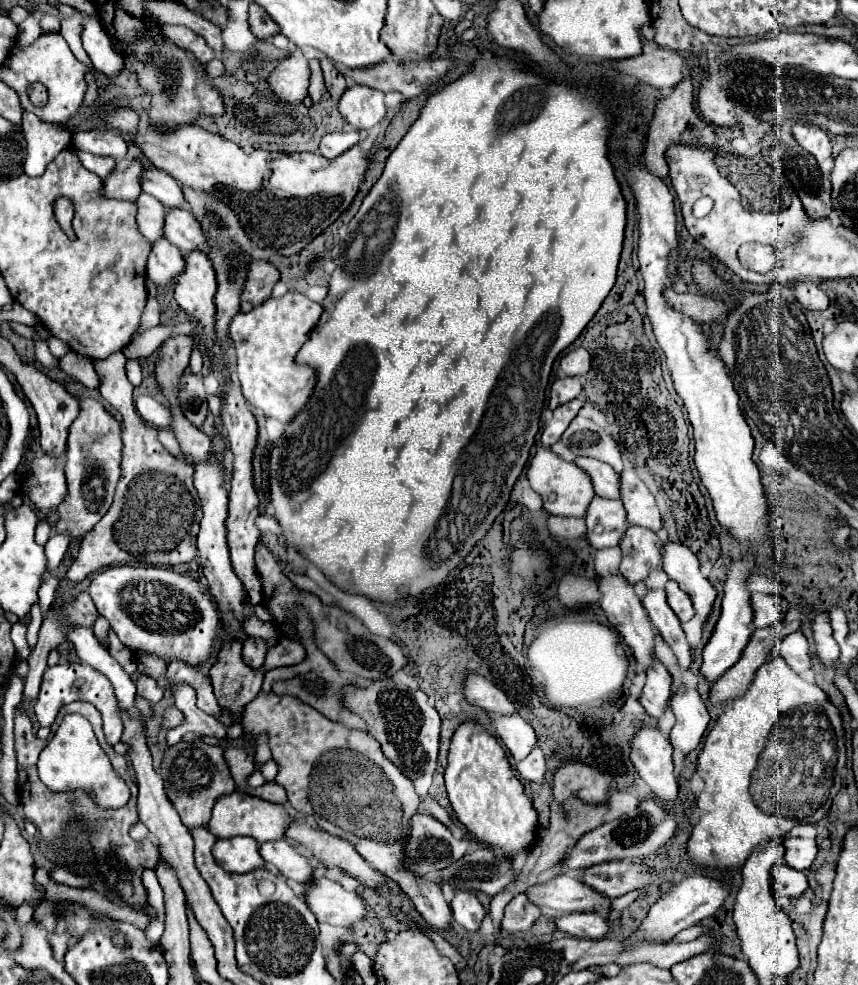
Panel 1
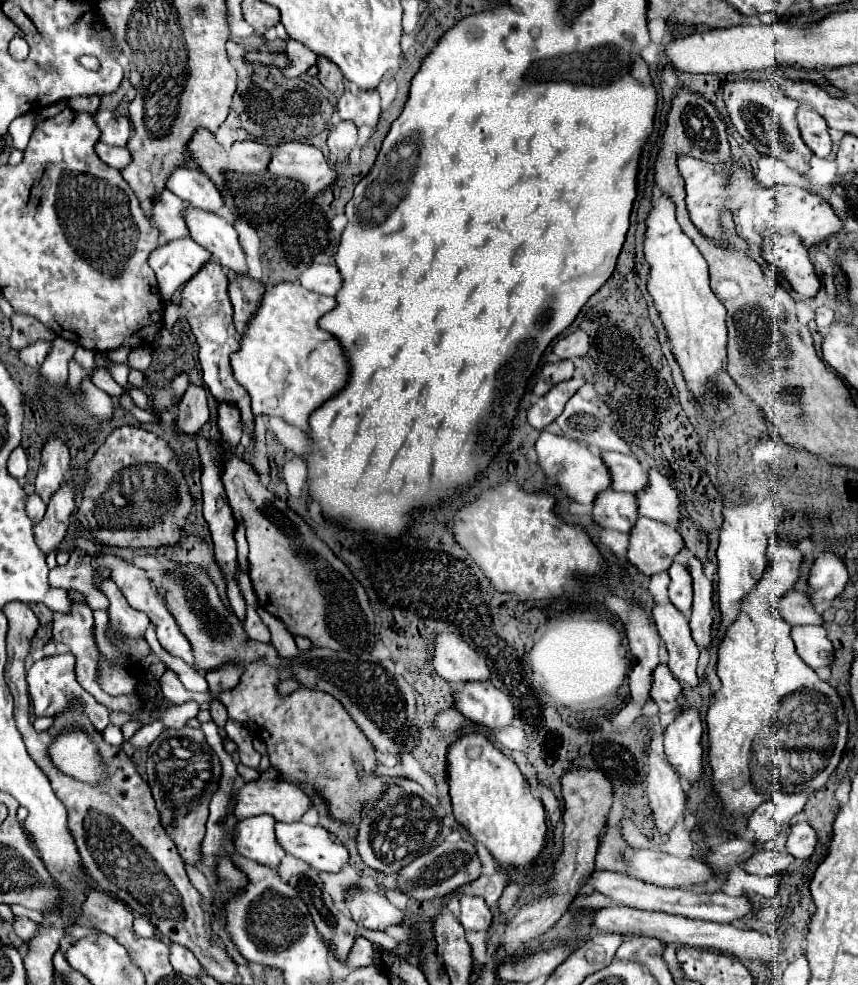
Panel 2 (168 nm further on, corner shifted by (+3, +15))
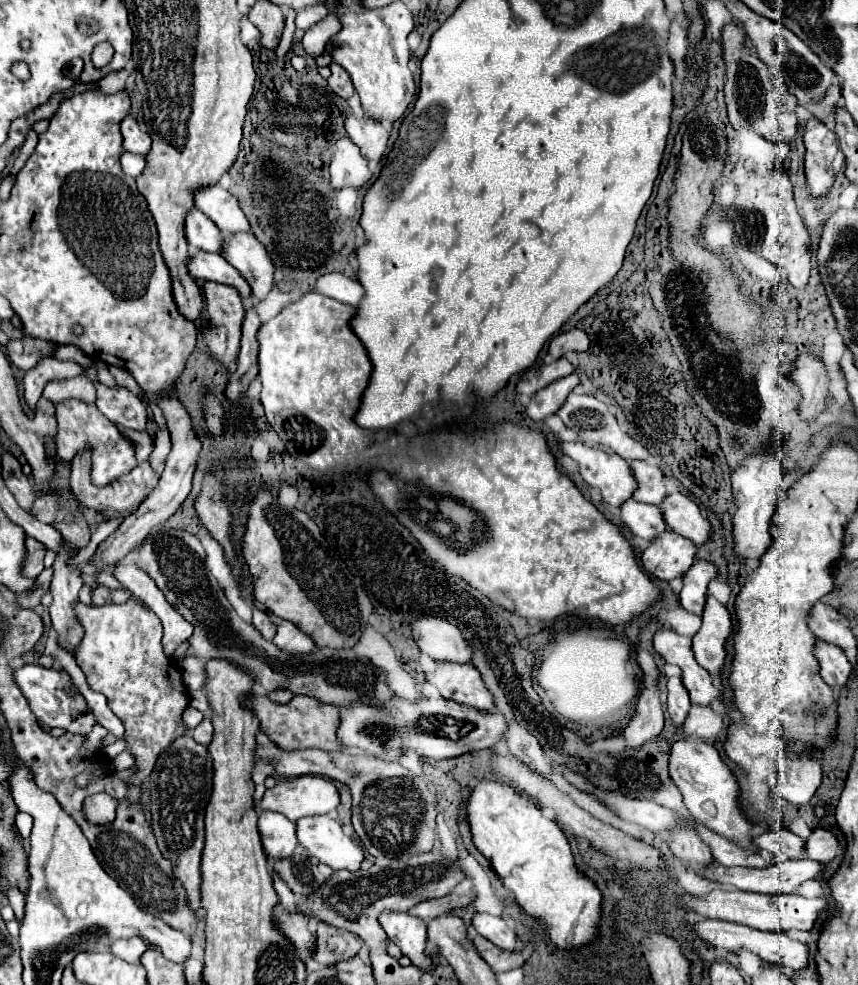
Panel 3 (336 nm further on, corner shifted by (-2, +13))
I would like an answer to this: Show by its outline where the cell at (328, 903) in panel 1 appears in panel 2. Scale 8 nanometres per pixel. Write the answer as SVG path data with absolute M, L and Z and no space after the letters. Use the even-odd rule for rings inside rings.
M349 885L343 891L343 903L359 927L385 929L405 919L405 913L397 909L383 893L377 893L363 885Z

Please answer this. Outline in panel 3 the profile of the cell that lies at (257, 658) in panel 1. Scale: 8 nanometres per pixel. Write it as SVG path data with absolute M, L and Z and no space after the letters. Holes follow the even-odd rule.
M254 609L252 621L254 621L254 627L262 633L262 637L266 641L272 641L274 639L274 635L276 635L276 623L272 623L272 619L270 619L270 615L266 611Z

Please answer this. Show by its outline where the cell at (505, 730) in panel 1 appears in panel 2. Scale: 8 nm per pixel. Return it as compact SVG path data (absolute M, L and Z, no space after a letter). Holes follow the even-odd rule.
M471 683L455 691L457 709L475 723L489 729L505 729L515 721L511 699L491 683Z

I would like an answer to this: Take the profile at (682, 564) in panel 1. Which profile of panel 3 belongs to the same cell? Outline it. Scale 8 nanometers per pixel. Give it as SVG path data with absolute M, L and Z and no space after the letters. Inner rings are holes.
M714 597L706 599L702 627L692 639L696 661L712 675L720 677L726 663L726 641L732 635L732 619L724 605Z

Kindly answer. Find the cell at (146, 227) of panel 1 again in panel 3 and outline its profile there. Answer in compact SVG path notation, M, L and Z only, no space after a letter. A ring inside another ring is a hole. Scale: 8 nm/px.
M198 209L190 211L186 217L186 237L188 243L200 251L208 253L222 253L224 247L224 235L214 223Z

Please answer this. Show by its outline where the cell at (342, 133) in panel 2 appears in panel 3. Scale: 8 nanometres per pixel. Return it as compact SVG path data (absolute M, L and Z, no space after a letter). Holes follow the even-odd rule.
M344 137L336 143L336 155L330 163L330 185L332 189L342 189L342 187L354 187L360 189L364 187L372 173L368 169L366 159L362 159L358 147L350 143L350 137Z

